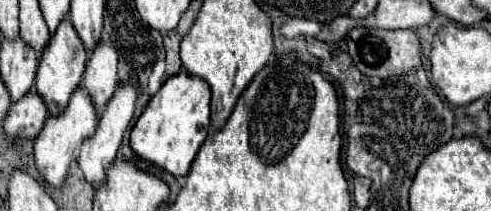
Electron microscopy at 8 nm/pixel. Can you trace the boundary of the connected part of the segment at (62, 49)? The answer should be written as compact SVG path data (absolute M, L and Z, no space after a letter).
M67 20L67 24L61 24L59 32L55 32L55 36L51 36L51 44L47 46L47 52L37 68L35 88L37 88L39 96L43 98L51 116L57 116L67 108L73 92L79 88L79 84L83 80L85 62L87 62L87 52L83 48L83 44L79 44L77 34L71 28L71 22Z

